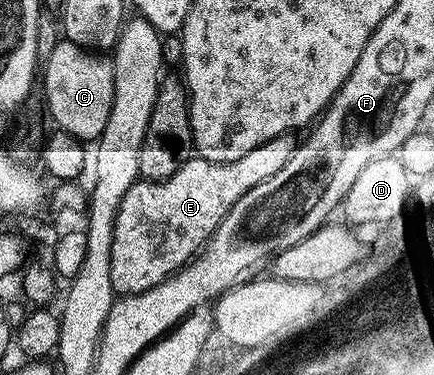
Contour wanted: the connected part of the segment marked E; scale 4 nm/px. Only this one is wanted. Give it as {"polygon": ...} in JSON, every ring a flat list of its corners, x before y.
{"polygon":[[292,132,280,134,274,140,246,152,242,160,233,162,211,162,205,158,193,156,165,182,136,181,126,192,114,220,110,272,113,291,120,296,141,294,154,288,164,279,172,277,211,238,236,201,241,200,246,192,262,184,268,177,274,176,286,165,297,148,298,138,296,137,297,135]]}

